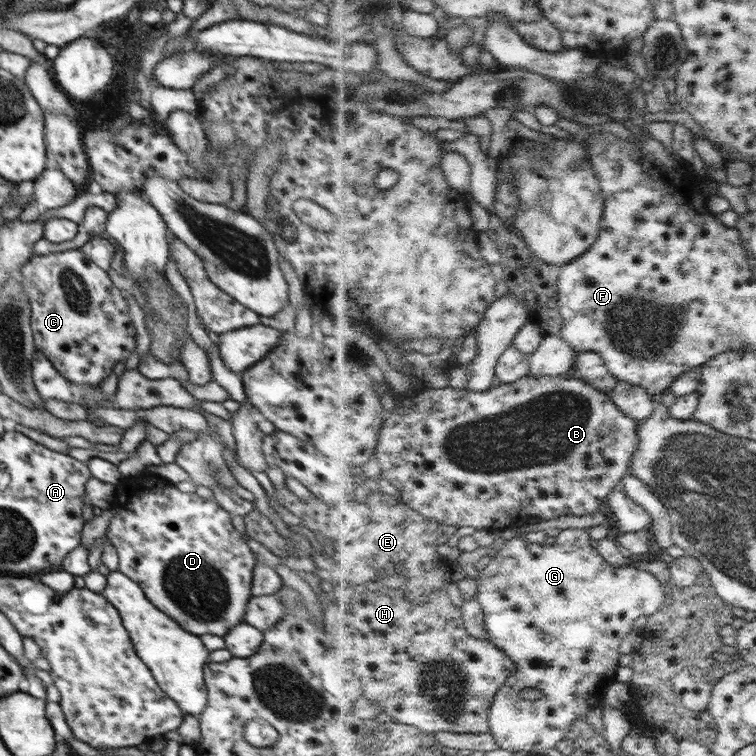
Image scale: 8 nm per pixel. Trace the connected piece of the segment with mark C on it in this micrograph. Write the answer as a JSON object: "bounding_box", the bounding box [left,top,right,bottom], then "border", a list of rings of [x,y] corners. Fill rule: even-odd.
{"bounding_box":[19,249,137,386],"border":[[[79,249],[33,256],[19,272],[22,274],[22,290],[30,300],[30,324],[35,347],[66,380],[96,386],[114,372],[118,362],[130,358],[137,348],[137,334],[123,292],[112,283],[107,271],[94,264]]]}

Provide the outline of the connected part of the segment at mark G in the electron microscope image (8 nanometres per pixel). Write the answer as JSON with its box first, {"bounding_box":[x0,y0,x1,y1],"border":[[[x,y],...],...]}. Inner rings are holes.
{"bounding_box":[478,528,667,752],"border":[[[569,528],[561,531],[556,537],[556,542],[552,545],[543,543],[534,543],[528,541],[524,536],[513,537],[507,541],[499,550],[498,554],[493,558],[492,562],[482,571],[482,575],[478,579],[479,582],[479,600],[484,606],[484,611],[487,616],[486,627],[489,631],[489,640],[494,641],[498,647],[504,651],[516,662],[517,672],[513,675],[504,688],[500,689],[496,696],[496,701],[491,708],[491,733],[495,736],[495,740],[500,747],[512,752],[524,752],[524,750],[545,751],[546,749],[557,748],[572,731],[576,720],[585,718],[590,714],[590,711],[599,707],[604,703],[606,698],[606,690],[610,684],[615,683],[619,677],[620,670],[620,644],[630,635],[630,632],[635,629],[635,625],[639,619],[644,616],[650,618],[656,615],[665,603],[667,603],[667,589],[664,588],[663,581],[659,579],[649,570],[629,565],[625,567],[616,567],[610,562],[606,562],[606,558],[592,546],[592,532],[589,529]],[[526,688],[539,689],[543,693],[543,697],[538,700],[528,700],[522,698],[522,692]]]}

